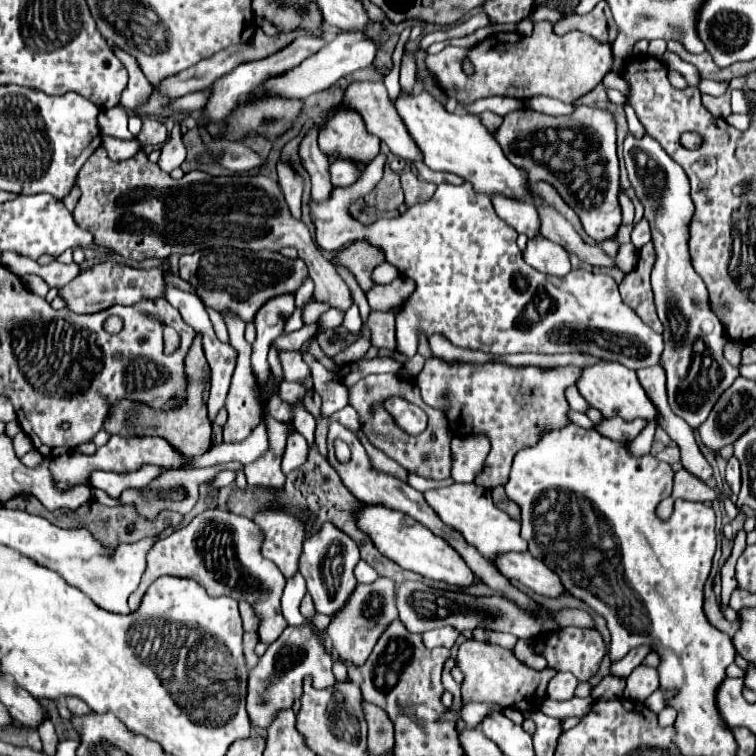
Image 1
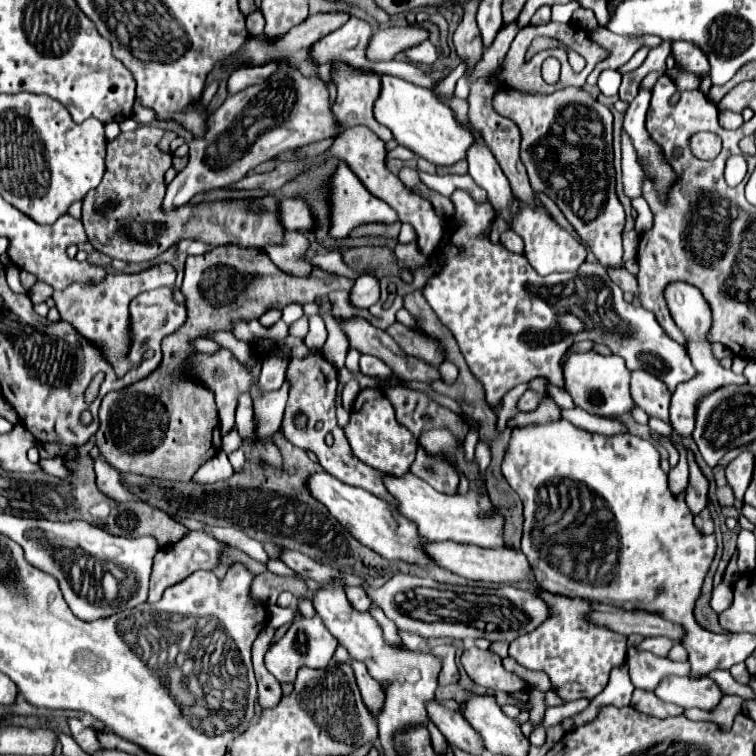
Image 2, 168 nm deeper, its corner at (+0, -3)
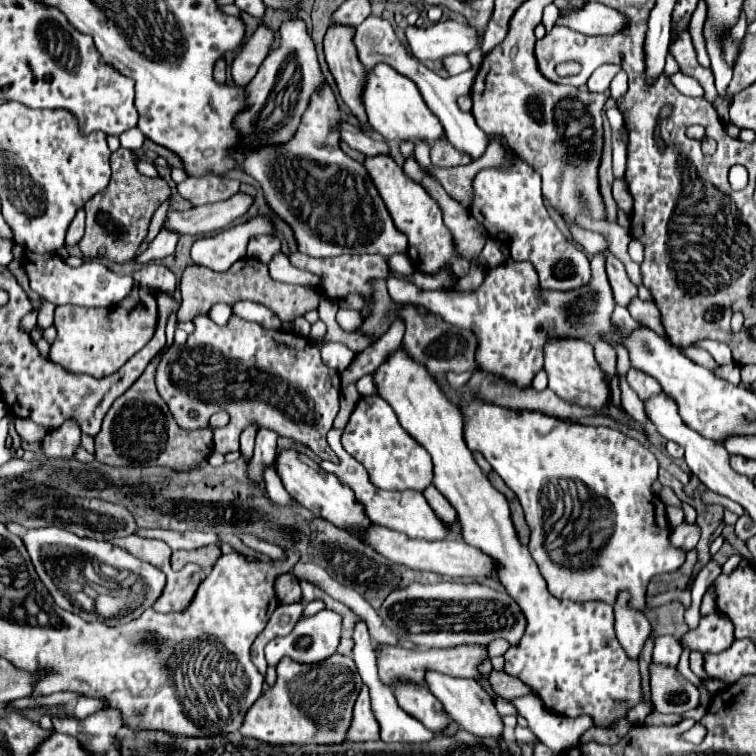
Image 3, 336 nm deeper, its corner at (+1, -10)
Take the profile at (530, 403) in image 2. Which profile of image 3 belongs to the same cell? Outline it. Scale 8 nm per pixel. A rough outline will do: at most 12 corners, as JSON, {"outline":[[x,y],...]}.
{"outline":[[372,375],[362,377],[356,383],[358,393],[372,395],[376,393]]}

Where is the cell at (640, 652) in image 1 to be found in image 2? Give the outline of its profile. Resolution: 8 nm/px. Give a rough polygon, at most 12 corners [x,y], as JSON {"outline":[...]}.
{"outline":[[663,636],[645,638],[635,648],[639,652],[653,652],[655,656],[667,656],[673,640]]}

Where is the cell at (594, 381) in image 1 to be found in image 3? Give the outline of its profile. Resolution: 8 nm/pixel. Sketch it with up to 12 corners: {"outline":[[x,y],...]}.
{"outline":[[550,337],[548,387],[600,409],[610,397],[590,343]]}

